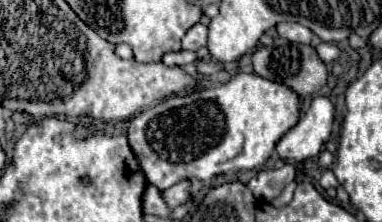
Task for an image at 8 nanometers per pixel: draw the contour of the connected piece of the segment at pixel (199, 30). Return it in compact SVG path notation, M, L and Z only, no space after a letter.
M203 23L193 25L183 37L183 49L187 51L197 51L205 47L205 43L207 43L207 27Z

